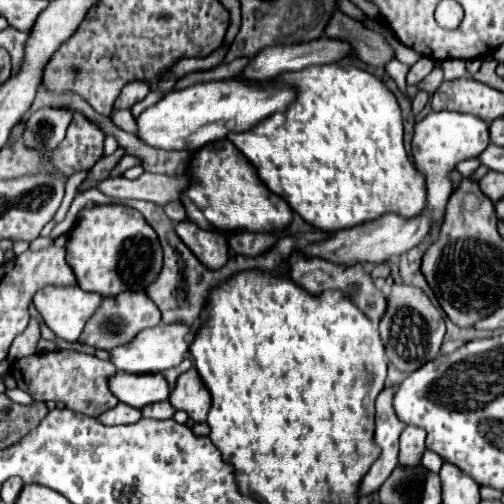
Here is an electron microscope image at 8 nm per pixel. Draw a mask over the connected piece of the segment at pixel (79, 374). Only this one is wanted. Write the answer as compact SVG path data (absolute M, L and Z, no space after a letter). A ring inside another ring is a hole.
M70 350L32 354L12 364L12 376L16 378L18 388L28 392L34 400L62 402L66 408L94 418L118 404L116 396L108 388L108 378L112 378L114 374L116 374L116 368L112 366L112 362L98 360L96 356L90 356L90 354L70 352Z

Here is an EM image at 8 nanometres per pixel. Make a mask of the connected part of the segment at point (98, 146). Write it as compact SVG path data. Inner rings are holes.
M74 114L64 142L50 158L52 166L56 166L56 170L64 170L68 176L78 170L88 170L102 158L102 144L102 130L82 114Z

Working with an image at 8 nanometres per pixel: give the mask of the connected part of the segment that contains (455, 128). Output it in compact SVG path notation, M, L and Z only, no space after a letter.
M430 112L424 120L416 122L414 138L412 138L412 156L414 156L416 168L426 178L428 206L444 210L452 194L448 172L454 170L454 166L460 160L476 158L488 144L490 144L488 124L482 118L472 114L464 116L462 112Z

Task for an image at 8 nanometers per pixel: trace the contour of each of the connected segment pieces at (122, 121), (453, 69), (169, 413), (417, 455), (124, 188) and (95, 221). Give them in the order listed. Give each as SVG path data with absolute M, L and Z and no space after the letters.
M116 110L110 118L122 130L132 134L136 133L136 122L130 110Z
M446 60L442 62L442 70L444 70L444 80L456 80L468 76L464 60Z
M158 402L158 404L148 404L142 410L142 418L154 418L154 420L168 420L174 416L174 408L170 406L170 402Z
M406 426L400 436L400 462L404 466L412 466L412 462L420 462L424 452L426 432L416 426Z
M144 172L138 180L126 178L106 178L96 184L96 188L110 196L110 198L136 198L136 200L150 200L158 206L164 206L172 200L178 200L180 192L188 186L188 178L182 176L162 176Z
M120 204L110 206L94 206L80 212L78 224L68 234L66 242L66 262L76 274L78 286L88 292L96 292L102 298L118 296L122 292L140 292L146 290L162 270L162 246L156 232L148 226L144 216L136 210L130 210Z

